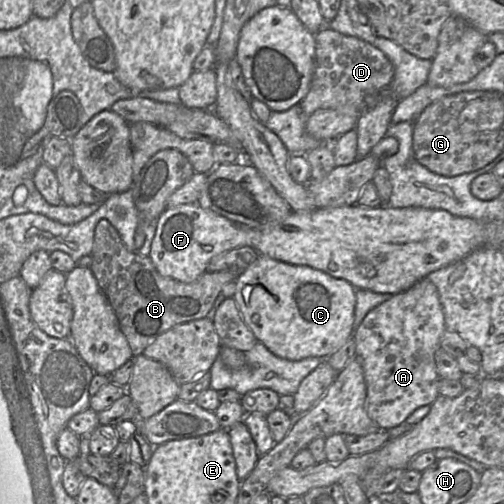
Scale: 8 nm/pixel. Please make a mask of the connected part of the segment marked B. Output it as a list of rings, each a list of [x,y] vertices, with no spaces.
[[[101,219],[96,225],[91,258],[90,269],[117,316],[133,356],[142,355],[147,346],[172,327],[206,317],[222,287],[235,281],[240,274],[231,271],[205,272],[192,283],[164,277],[149,256],[130,252],[118,231],[106,219]]]

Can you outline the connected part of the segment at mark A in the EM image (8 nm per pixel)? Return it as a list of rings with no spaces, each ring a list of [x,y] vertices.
[[[423,278],[404,292],[392,295],[388,300],[370,310],[354,330],[358,358],[366,383],[366,410],[380,430],[388,430],[404,423],[417,408],[431,405],[439,396],[440,379],[434,355],[440,348],[441,337],[446,330],[444,312],[436,286]]]

